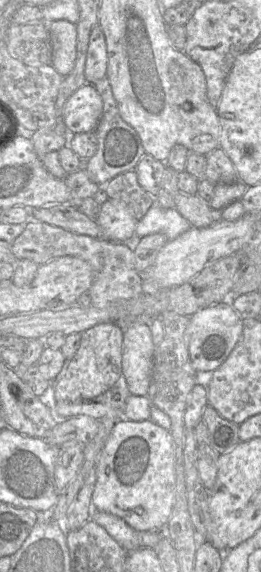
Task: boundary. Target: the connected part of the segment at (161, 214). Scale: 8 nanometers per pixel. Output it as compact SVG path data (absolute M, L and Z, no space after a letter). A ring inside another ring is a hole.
M154 202L144 217L138 220L135 238L139 239L147 235L161 233L168 240L173 240L190 228L191 224L176 208L163 208Z

